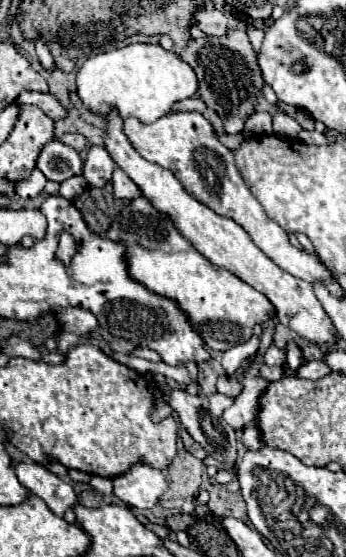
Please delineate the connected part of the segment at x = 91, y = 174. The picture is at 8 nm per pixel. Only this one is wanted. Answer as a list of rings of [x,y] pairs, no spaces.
[[[91,147],[85,159],[83,167],[83,177],[91,187],[103,187],[115,169],[115,161],[107,153],[105,147]]]

